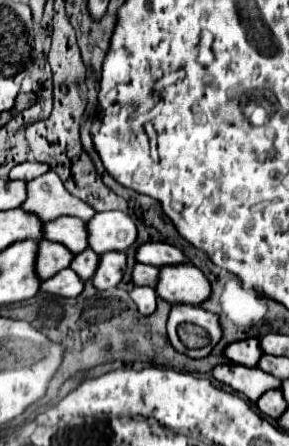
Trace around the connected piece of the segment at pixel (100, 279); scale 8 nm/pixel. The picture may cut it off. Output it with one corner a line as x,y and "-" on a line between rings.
106,252
100,256
98,268
96,268
94,276
90,278
90,282
94,284
96,290
114,288
122,278
124,266
126,266
126,254
124,252

